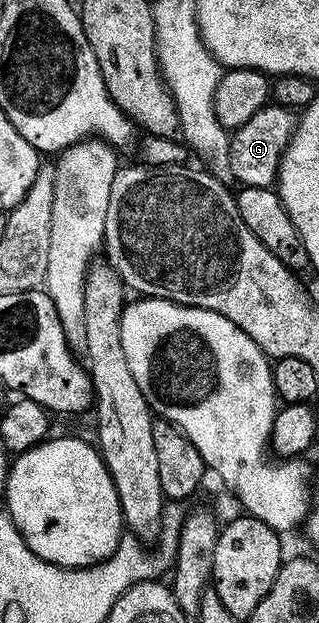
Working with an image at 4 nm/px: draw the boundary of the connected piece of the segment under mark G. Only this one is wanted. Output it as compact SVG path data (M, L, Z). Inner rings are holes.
M268 105L257 109L245 125L230 136L229 162L236 184L245 187L271 187L278 180L285 149L295 132L297 115L290 107Z

